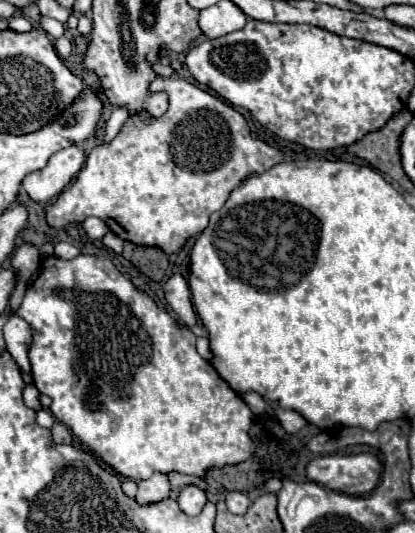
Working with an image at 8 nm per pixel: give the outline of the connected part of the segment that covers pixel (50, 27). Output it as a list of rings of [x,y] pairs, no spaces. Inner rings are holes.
[[[42,17],[42,21],[40,21],[40,27],[48,33],[48,35],[52,35],[54,39],[60,39],[62,35],[64,35],[64,25],[60,23],[60,21],[56,21],[56,19],[50,19],[50,17]]]

